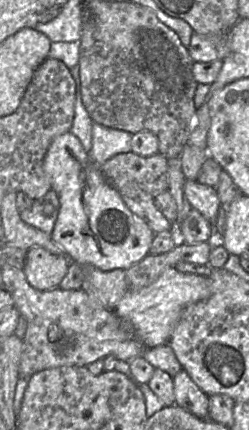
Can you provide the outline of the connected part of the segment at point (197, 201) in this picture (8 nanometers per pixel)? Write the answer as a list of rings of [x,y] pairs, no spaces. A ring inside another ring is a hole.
[[[186,180],[184,193],[192,208],[198,210],[214,227],[221,206],[216,188],[201,184],[197,180]]]

